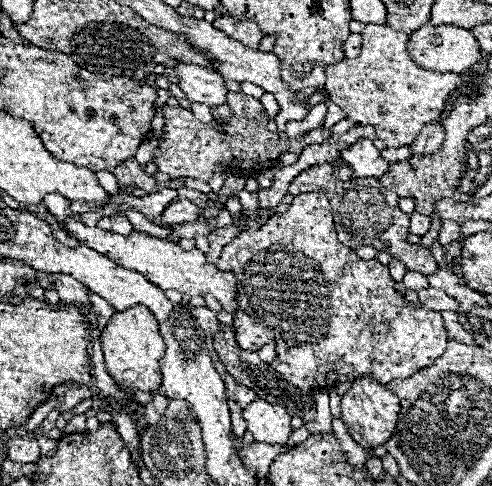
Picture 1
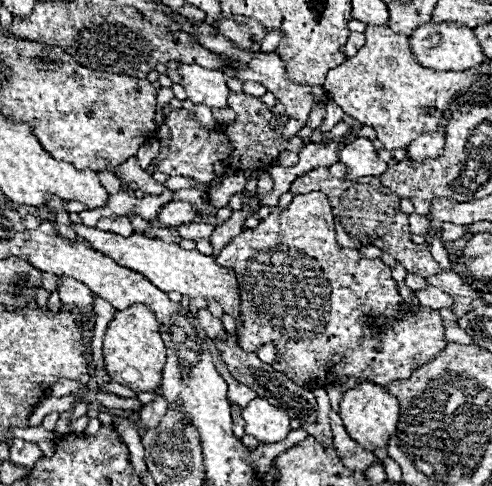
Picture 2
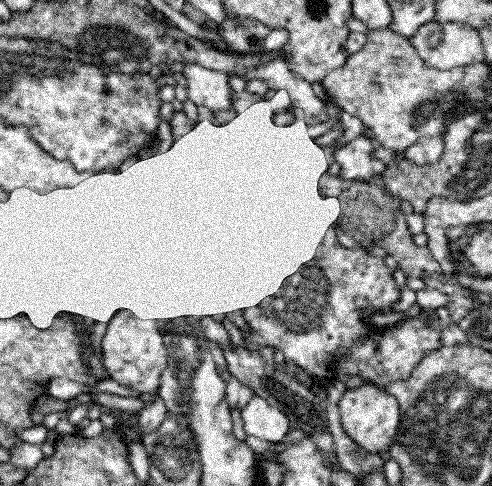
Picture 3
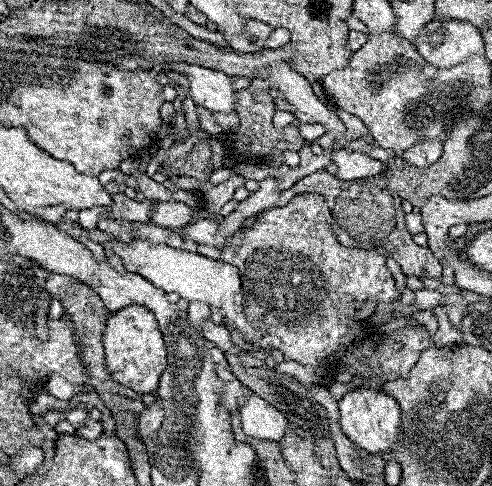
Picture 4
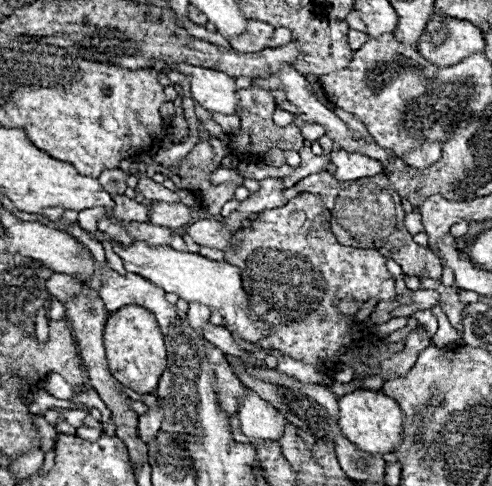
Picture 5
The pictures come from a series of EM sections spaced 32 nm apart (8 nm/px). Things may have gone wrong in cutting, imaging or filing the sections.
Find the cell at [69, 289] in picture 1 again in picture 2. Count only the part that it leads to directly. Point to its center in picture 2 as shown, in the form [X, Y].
[74, 294]

